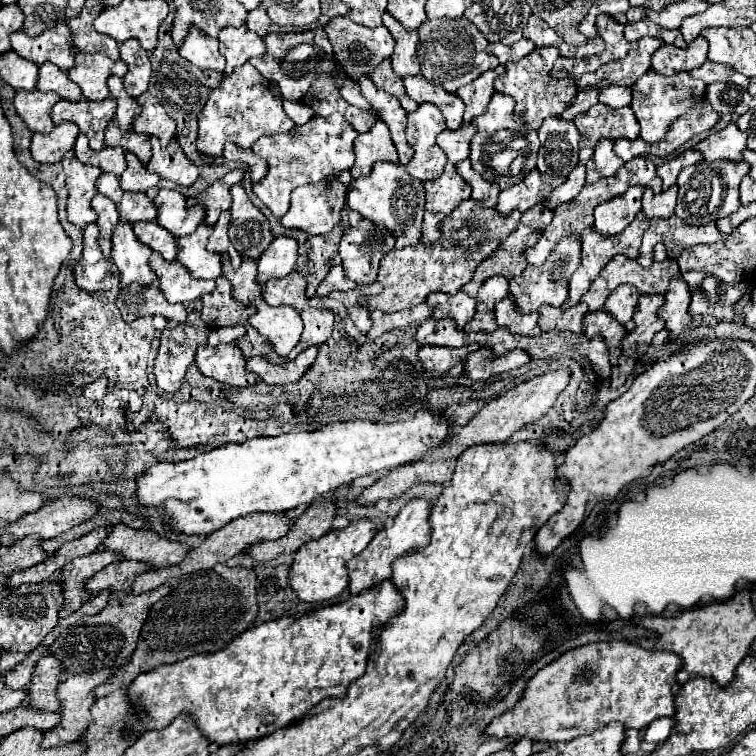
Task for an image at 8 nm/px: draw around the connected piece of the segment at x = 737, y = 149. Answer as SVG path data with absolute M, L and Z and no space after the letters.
M729 123L725 129L709 135L705 141L697 143L695 151L699 151L705 161L729 159L733 163L739 163L745 143L747 143L747 135L735 123Z

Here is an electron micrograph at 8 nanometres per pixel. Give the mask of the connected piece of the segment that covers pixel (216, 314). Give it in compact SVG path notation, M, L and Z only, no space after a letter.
M225 277L217 279L217 287L213 293L203 295L203 311L201 311L201 319L211 325L211 327L227 327L227 325L247 325L247 317L241 317L241 321L233 321L229 315L233 311L249 311L249 315L253 315L251 307L241 307L233 301L231 297L231 285Z

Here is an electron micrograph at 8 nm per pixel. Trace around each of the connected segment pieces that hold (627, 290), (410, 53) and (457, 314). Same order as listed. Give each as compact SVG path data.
M617 287L605 301L603 309L613 315L627 331L633 329L633 311L637 307L639 295L633 287Z
M389 13L383 15L383 25L391 31L391 35L393 35L395 41L397 41L395 53L391 55L393 71L395 71L399 77L419 75L419 73L421 73L421 67L419 67L417 57L415 57L417 31L405 31L405 29L401 27L401 23L397 23L397 19L393 19Z
M459 291L457 295L447 295L447 293L433 293L425 301L433 315L431 319L451 319L457 323L457 329L463 329L467 319L475 315L475 299L469 297L467 293Z

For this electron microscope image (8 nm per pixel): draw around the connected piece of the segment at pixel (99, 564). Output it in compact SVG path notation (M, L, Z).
M97 551L93 555L85 555L79 559L73 559L59 571L59 583L63 587L63 607L61 615L67 615L69 611L77 611L85 601L89 601L89 595L83 591L85 581L93 577L97 571L101 571L105 565L117 561L119 555L113 555L109 551Z

